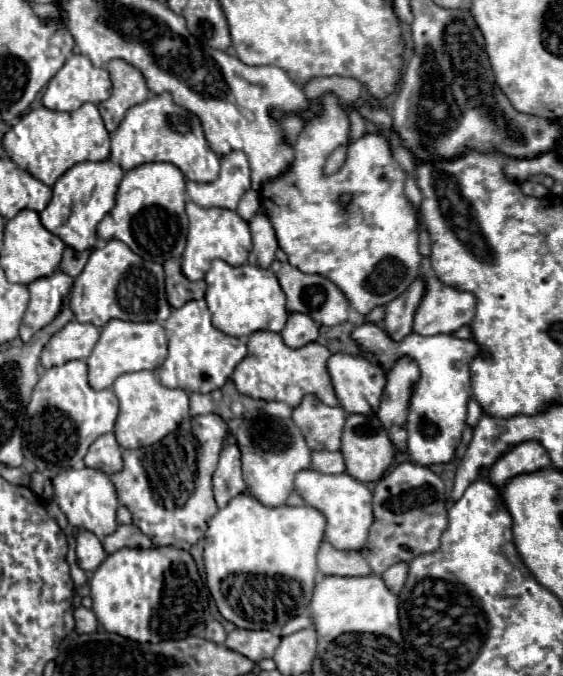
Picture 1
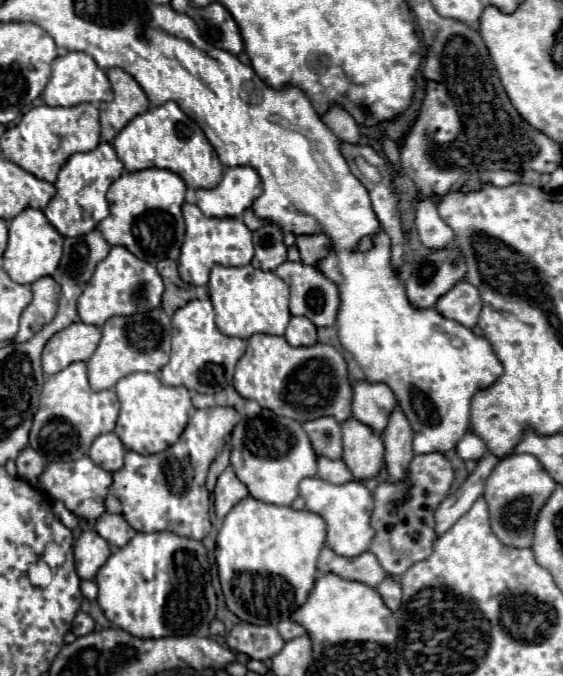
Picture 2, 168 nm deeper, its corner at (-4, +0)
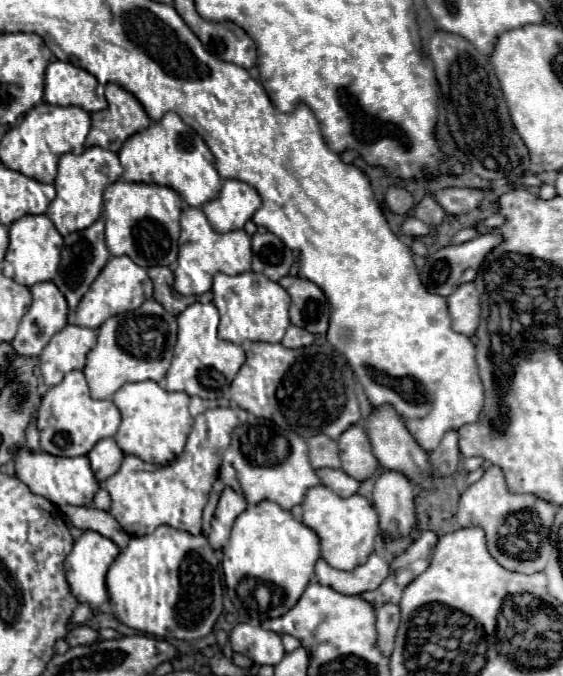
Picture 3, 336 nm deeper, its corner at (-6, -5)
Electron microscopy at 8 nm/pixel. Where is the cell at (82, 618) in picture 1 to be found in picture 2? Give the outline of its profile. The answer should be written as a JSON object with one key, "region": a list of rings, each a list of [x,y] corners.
{"region":[[[79,612],[79,614],[75,616],[75,620],[73,620],[71,632],[73,632],[75,636],[85,636],[85,634],[93,632],[93,628],[95,628],[93,618],[91,618],[89,614],[85,614],[85,612]]]}

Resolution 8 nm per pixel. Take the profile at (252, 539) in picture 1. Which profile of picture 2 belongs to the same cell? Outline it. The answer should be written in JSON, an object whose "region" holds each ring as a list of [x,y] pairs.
{"region":[[[251,496],[241,500],[223,520],[217,534],[215,560],[219,566],[221,590],[227,602],[227,608],[239,616],[243,622],[251,624],[279,624],[289,618],[293,608],[299,608],[305,602],[313,588],[317,574],[317,556],[325,546],[325,520],[307,510],[293,510],[289,506],[275,506],[259,502]]]}

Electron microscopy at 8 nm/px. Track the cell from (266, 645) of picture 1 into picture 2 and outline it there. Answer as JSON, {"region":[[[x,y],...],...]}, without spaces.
{"region":[[[257,626],[251,628],[251,632],[237,632],[233,630],[229,634],[229,648],[247,654],[255,660],[267,660],[281,652],[285,646],[279,632],[271,626]]]}

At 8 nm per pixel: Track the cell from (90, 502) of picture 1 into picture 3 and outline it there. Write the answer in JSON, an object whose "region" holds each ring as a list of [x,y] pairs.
{"region":[[[25,447],[15,457],[15,475],[31,489],[31,493],[41,495],[55,503],[57,507],[89,507],[95,493],[99,491],[99,481],[95,479],[89,459],[83,457],[53,457],[49,453],[29,453]]]}

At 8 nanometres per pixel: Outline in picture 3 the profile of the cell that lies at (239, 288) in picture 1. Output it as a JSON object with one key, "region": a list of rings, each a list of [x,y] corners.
{"region":[[[247,271],[241,275],[217,273],[213,279],[213,305],[221,315],[219,337],[241,345],[243,341],[269,341],[279,343],[283,333],[291,325],[289,321],[289,293],[275,281],[263,277],[261,273]]]}

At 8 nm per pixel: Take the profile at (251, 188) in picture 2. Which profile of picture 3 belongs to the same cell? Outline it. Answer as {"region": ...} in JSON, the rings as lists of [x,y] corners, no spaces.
{"region":[[[225,179],[219,197],[207,201],[201,209],[215,231],[227,233],[233,229],[243,229],[259,207],[261,197],[251,185],[239,179]]]}

